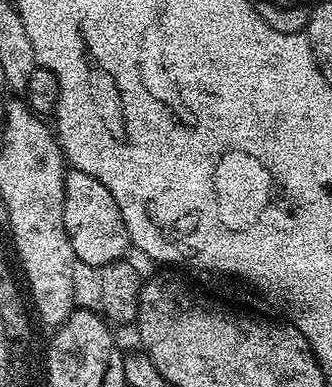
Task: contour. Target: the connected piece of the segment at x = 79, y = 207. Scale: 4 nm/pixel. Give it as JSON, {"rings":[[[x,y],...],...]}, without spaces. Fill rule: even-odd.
{"rings":[[[66,169],[63,188],[63,224],[67,228],[71,248],[82,267],[100,268],[112,262],[122,261],[126,257],[125,249],[127,251],[130,249],[127,224],[123,224],[123,212],[119,212],[115,196],[111,196],[111,192],[107,192],[107,188],[103,188],[103,184],[95,180],[95,176],[87,176],[87,172]]]}

